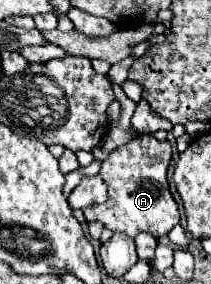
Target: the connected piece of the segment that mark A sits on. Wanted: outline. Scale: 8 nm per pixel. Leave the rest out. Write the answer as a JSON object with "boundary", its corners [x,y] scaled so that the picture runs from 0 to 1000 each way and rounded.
{"boundary":[[[678,472],[611,507],[536,528],[479,592],[479,620],[517,648],[517,704],[479,725],[403,732],[412,782],[479,782],[536,817],[592,817],[640,838],[659,817],[706,817],[735,838],[791,831],[801,810],[848,789],[848,732],[820,704],[791,648],[791,585],[810,563],[810,507]]]}

